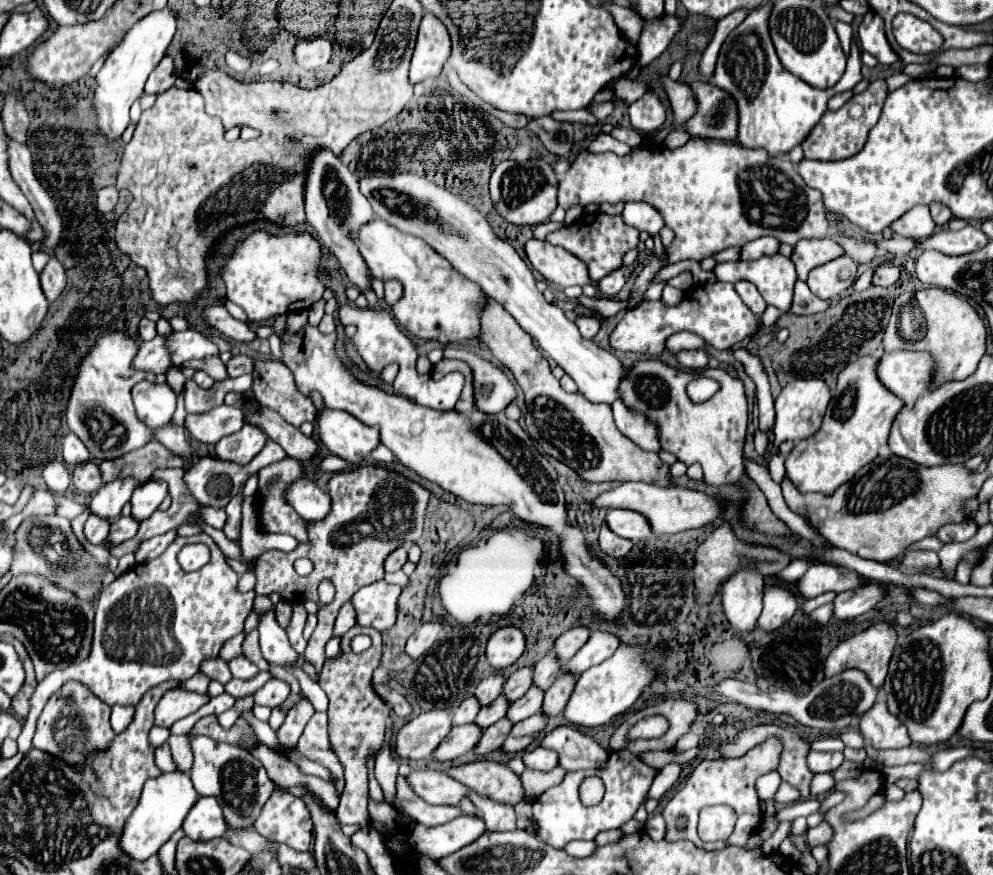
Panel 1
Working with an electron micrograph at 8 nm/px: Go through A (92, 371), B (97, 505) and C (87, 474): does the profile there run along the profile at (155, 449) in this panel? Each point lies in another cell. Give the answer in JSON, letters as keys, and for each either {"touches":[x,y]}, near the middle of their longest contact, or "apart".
{"A":{"touches":[126,453]},"B":{"touches":[125,476]},"C":{"touches":[100,472]}}

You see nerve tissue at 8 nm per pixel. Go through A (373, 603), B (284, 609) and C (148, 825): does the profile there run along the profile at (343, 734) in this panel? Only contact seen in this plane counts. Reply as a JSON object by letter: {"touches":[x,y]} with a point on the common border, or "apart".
{"A":{"touches":[369,626]},"B":"apart","C":"apart"}

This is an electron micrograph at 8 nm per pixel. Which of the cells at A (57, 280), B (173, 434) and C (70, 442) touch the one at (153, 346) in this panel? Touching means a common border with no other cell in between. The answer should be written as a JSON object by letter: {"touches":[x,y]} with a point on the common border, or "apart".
{"A":"apart","B":"apart","C":"apart"}

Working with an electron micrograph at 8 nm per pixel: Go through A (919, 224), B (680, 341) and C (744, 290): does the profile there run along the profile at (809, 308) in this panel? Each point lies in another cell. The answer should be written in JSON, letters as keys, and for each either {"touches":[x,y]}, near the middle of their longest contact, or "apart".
{"A":"apart","B":"apart","C":"apart"}

